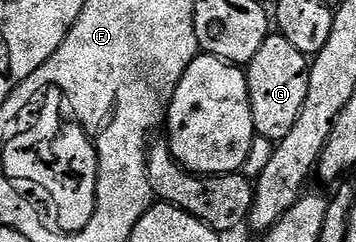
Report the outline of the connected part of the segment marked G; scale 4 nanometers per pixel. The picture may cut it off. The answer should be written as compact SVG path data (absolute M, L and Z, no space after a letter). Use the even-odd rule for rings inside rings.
M272 33L264 41L264 45L260 45L256 57L252 57L245 72L257 138L277 141L288 137L292 125L296 125L296 117L300 117L300 109L304 109L304 97L308 97L308 56L300 53L300 49L292 45L292 41Z

